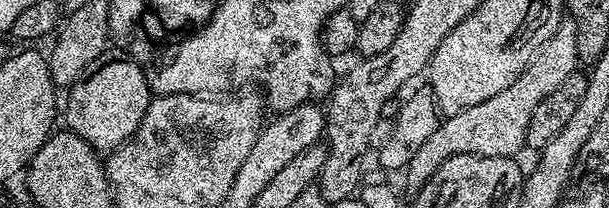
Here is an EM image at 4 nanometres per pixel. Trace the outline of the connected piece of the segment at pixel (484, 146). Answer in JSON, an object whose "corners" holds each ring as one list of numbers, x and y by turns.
{"corners":[[570,16,560,18,560,25,556,34,535,55,528,60,528,66,521,71,518,79,506,87,506,91,498,91,486,103,478,103,474,107,462,109,458,115,444,117,439,127,422,143,422,148,410,159,406,170,409,190,420,189,454,155,473,153,483,157,510,157,515,158,516,152,526,145,526,126,530,123,530,114,534,107,550,95,566,80,566,75,577,72,578,69,578,35,574,27,574,19]]}

